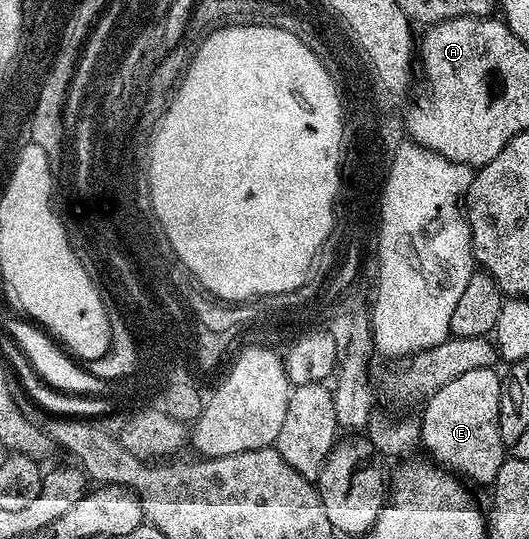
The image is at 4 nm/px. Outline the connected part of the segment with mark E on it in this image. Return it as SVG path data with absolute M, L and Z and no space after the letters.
M488 366L472 368L472 372L448 380L444 388L425 399L420 417L420 442L431 454L427 455L455 476L486 484L493 483L496 472L500 472L500 464L508 457L498 427L504 382L501 377L498 379L496 371Z

